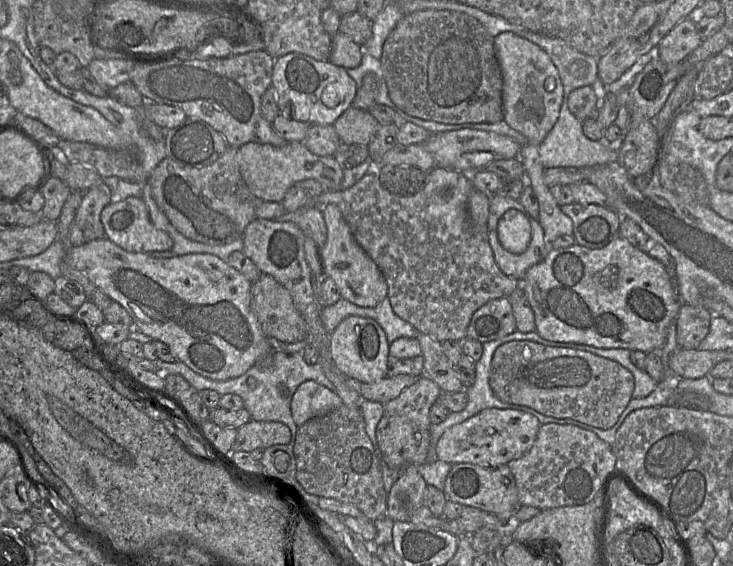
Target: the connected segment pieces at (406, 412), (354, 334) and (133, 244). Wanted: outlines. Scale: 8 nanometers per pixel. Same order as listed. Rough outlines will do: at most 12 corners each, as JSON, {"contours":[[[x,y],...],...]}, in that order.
{"contours":[[[423,374],[384,414],[405,416],[430,431],[430,408],[440,387]],[[371,318],[330,333],[337,369],[360,383],[386,376],[389,342]],[[142,197],[101,211],[104,236],[128,252],[172,249]]]}

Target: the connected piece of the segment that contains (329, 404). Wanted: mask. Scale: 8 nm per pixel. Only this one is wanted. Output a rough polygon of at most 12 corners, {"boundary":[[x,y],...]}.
{"boundary":[[313,380],[301,383],[290,404],[298,427],[342,405]]}

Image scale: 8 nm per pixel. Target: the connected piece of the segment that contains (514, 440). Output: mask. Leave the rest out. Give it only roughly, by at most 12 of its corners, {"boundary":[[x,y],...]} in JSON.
{"boundary":[[486,408],[446,430],[437,460],[484,467],[524,455],[541,423]]}

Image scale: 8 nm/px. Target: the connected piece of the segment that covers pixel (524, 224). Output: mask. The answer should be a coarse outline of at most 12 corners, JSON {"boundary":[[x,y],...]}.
{"boundary":[[510,209],[497,234],[505,250],[520,254],[531,241],[525,214]]}

